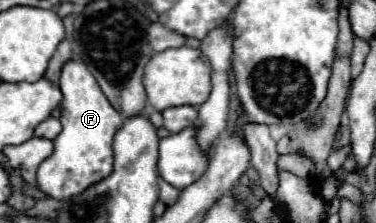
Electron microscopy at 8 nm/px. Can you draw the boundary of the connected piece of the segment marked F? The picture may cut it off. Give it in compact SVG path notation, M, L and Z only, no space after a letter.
M81 61L65 63L59 89L63 93L61 101L61 133L57 135L55 151L45 159L37 171L37 189L51 199L69 199L83 193L93 183L105 179L113 171L113 137L123 125L123 115L111 107L99 89L97 81Z

